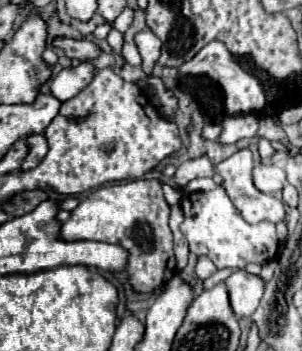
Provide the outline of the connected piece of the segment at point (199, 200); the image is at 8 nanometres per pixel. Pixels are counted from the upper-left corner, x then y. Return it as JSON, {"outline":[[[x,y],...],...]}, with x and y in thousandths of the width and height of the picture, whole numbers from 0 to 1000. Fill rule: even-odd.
{"outline":[[[735,533],[682,550],[609,550],[596,584],[609,601],[609,635],[596,641],[596,658],[609,664],[629,715],[649,732],[689,732],[722,766],[805,769],[821,749],[874,755],[921,726],[921,675],[907,635],[815,635]]]}

